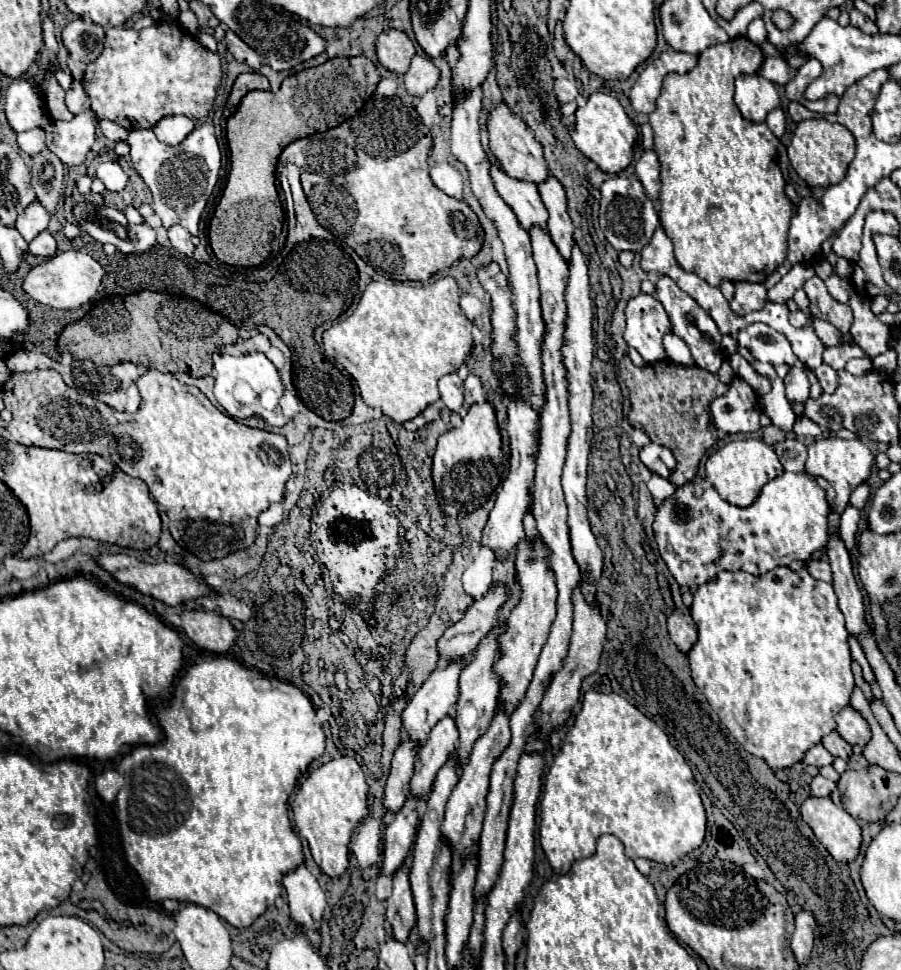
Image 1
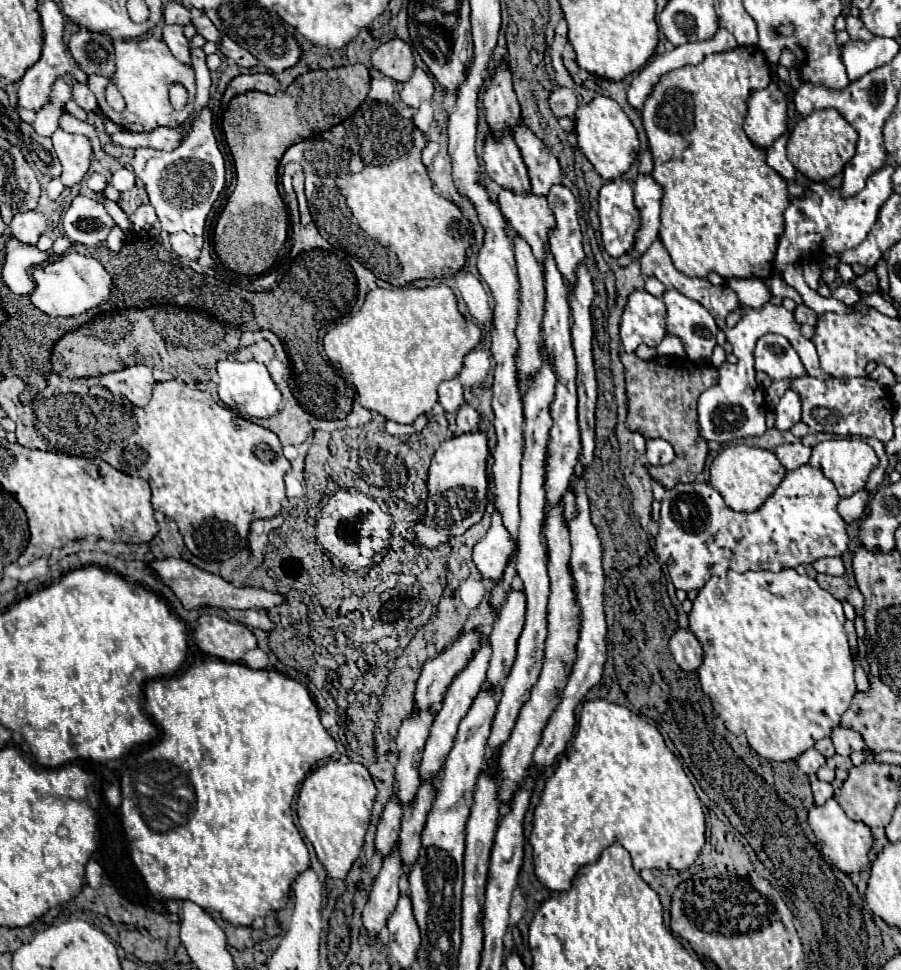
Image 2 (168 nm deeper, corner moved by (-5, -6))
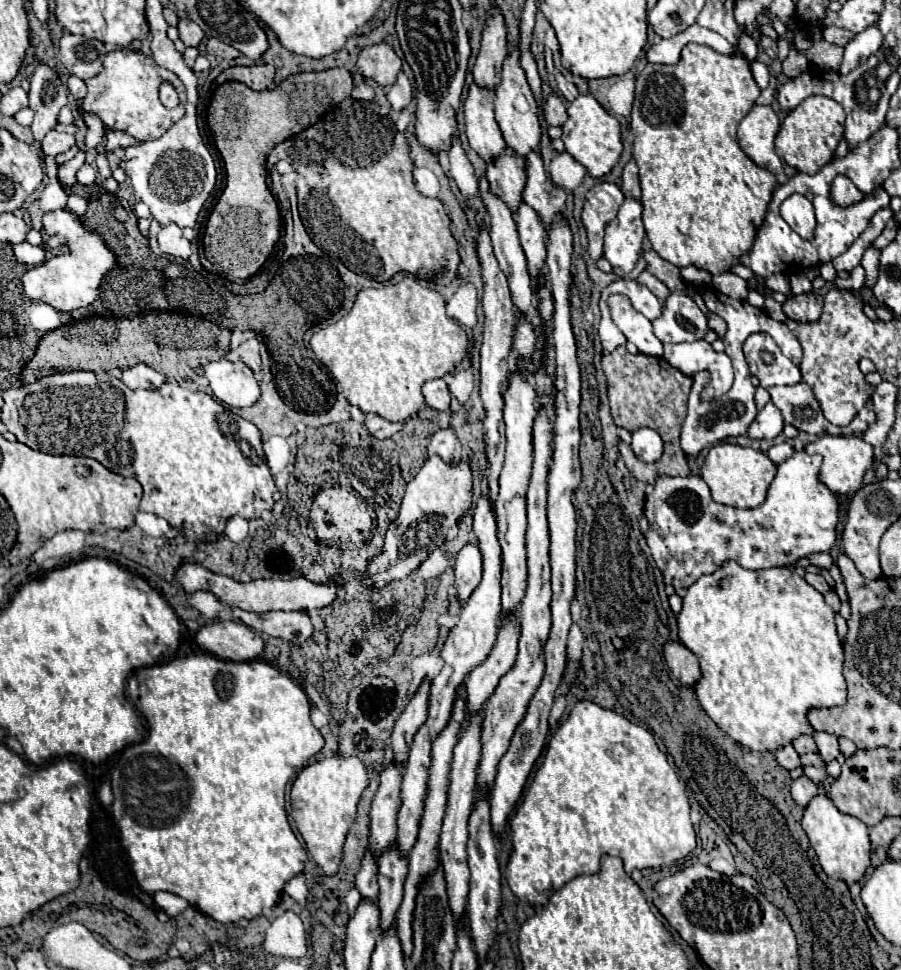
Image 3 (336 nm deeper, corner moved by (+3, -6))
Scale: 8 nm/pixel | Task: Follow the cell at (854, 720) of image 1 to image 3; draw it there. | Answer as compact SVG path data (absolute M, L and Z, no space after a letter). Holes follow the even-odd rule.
M815 732L813 734L815 742L817 742L817 748L819 748L819 754L825 762L831 762L839 756L839 738L835 734L829 734L829 732Z

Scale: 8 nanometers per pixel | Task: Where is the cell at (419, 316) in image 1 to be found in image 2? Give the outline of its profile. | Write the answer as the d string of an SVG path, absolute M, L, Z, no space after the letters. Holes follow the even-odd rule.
M427 286L427 288L375 288L367 294L361 310L349 320L337 323L323 338L323 350L345 382L353 384L359 402L367 410L383 414L387 420L399 424L411 424L417 416L431 412L437 404L437 386L443 380L455 378L463 368L463 358L481 340L481 330L475 322L463 318L457 310L455 294L449 286Z

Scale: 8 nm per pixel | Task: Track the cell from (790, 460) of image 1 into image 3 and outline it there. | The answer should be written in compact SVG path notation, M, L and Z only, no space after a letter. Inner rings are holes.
M783 442L783 444L777 444L777 446L771 446L769 448L769 452L767 452L767 456L771 458L771 462L773 464L781 464L781 462L785 462L785 460L789 460L791 456L793 456L793 452L795 452L795 448L791 446L791 442Z

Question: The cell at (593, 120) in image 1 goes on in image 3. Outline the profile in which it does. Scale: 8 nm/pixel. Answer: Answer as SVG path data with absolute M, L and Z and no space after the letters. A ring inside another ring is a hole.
M591 94L577 96L571 104L567 104L567 114L569 120L563 124L563 136L561 136L565 150L587 168L589 176L601 178L609 174L623 154L621 128L617 118L611 116Z

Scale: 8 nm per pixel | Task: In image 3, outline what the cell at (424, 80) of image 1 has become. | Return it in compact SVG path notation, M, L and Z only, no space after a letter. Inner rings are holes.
M399 72L397 82L387 88L387 100L391 102L393 110L403 110L413 100L413 86L411 80L405 76L405 72Z

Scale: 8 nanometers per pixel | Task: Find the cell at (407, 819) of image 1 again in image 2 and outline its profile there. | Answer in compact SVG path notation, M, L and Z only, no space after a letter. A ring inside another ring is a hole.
M393 850L381 866L377 874L369 900L363 908L363 926L367 930L367 938L375 940L381 928L387 924L387 918L397 906L399 900L399 878L405 874L403 864L399 860L397 850Z

